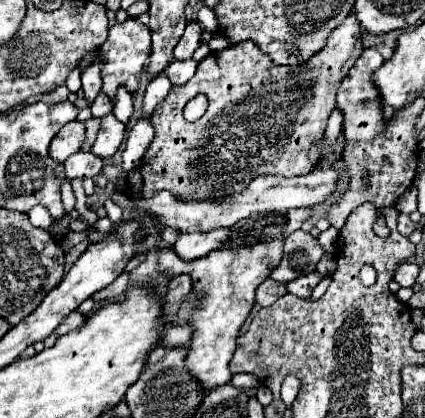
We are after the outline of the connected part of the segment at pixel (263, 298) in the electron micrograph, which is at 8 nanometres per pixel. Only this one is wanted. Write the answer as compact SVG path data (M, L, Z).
M267 279L259 285L257 289L257 305L267 307L273 305L279 297L283 297L283 293L287 293L287 287L275 279Z

